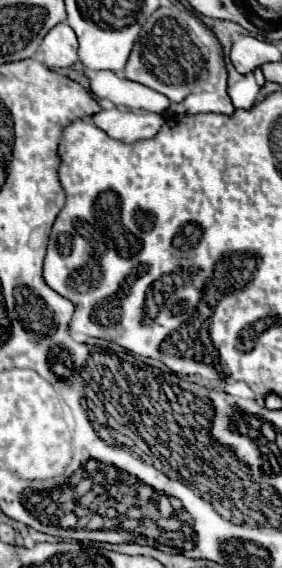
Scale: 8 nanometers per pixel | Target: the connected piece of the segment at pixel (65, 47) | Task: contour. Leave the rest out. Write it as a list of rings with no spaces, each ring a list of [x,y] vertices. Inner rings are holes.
[[[61,22],[41,40],[41,50],[51,70],[69,68],[77,62],[77,36],[69,24]]]

